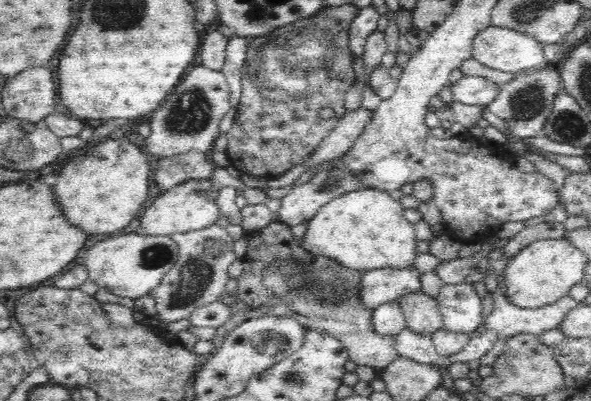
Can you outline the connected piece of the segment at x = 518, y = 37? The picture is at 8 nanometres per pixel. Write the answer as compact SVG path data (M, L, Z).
M490 26L473 38L472 58L494 70L520 73L547 64L543 44L516 30Z

